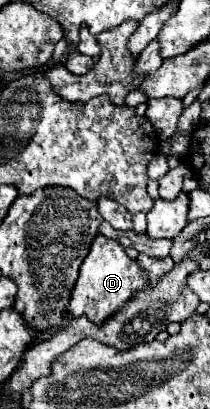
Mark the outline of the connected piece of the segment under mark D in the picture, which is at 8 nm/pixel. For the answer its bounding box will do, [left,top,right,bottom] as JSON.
[70,235,148,325]

